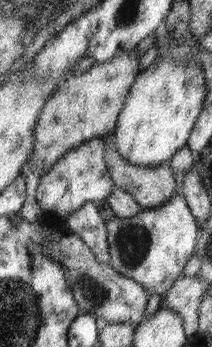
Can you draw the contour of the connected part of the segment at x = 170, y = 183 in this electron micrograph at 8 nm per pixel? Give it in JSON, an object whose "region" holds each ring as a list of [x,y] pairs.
{"region":[[[112,135],[104,138],[106,165],[114,185],[131,193],[144,210],[162,207],[175,196],[178,182],[169,163],[158,167],[134,165],[117,152]]]}

